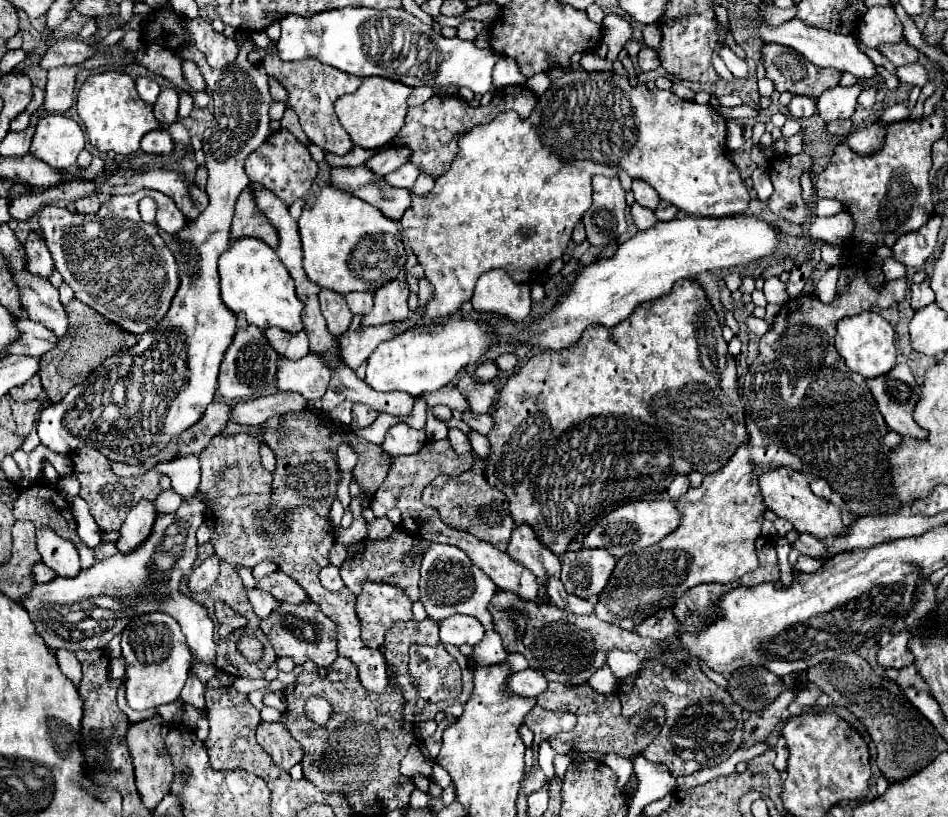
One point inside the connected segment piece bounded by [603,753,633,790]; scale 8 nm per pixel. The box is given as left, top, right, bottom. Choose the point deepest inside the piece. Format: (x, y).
(622, 766)

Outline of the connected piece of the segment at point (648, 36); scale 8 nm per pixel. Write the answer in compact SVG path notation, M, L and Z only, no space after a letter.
M649 24L643 28L643 40L649 48L655 48L659 52L659 44L661 44L661 32L657 24Z

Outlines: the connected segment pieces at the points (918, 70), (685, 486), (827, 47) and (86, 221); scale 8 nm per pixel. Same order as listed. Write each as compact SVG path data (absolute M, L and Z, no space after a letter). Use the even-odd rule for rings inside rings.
M909 64L909 66L901 66L895 70L895 76L899 82L903 84L911 84L911 86L925 86L927 84L927 72L923 70L921 64Z
M675 476L675 480L671 482L667 494L669 494L671 500L677 500L677 498L685 496L687 490L689 490L689 478L687 476Z
M759 10L759 28L753 26L753 34L759 34L759 38L763 42L777 42L783 44L787 48L793 48L795 52L803 54L809 62L813 62L815 66L829 66L829 68L837 68L841 72L851 72L857 78L871 78L871 74L875 74L875 64L857 48L857 42L853 36L845 36L845 34L835 34L835 32L825 32L821 28L811 28L807 24L803 24L801 20L789 20L779 28L769 28L763 22L763 10Z
M141 190L137 194L129 196L111 196L95 214L77 214L69 212L67 208L61 206L45 206L39 214L39 226L41 226L41 236L47 242L47 248L53 256L55 270L63 276L63 280L73 288L75 298L81 300L83 304L91 306L95 312L111 320L113 324L121 326L129 334L141 336L149 328L155 328L163 316L167 314L171 300L179 288L179 276L177 276L177 262L169 248L165 246L163 238L159 236L159 230L165 230L169 234L179 232L187 224L185 216L181 210L169 200L169 196L161 192L149 192ZM143 196L149 196L157 204L157 216L155 222L143 222L139 214L139 200Z

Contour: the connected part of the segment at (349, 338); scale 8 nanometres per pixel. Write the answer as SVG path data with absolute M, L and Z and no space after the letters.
M399 322L385 324L385 326L375 326L375 328L359 328L355 332L345 332L339 342L341 342L341 358L345 364L353 370L357 370L381 344L383 340L393 338L393 328Z

